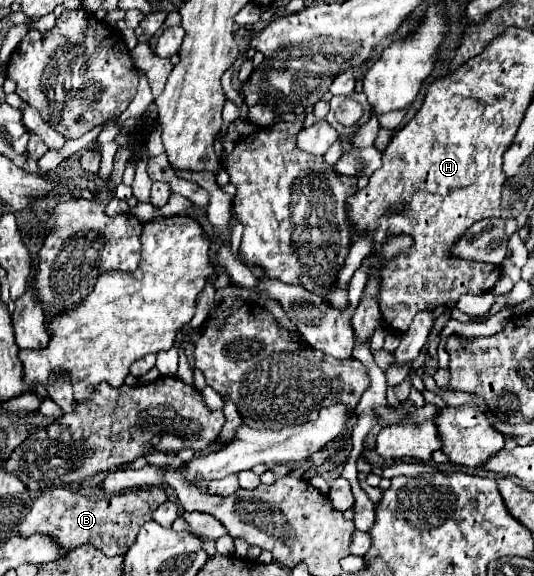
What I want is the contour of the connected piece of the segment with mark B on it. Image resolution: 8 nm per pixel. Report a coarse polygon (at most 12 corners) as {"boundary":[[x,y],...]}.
{"boundary":[[163,488],[41,492],[19,534],[125,554]]}

